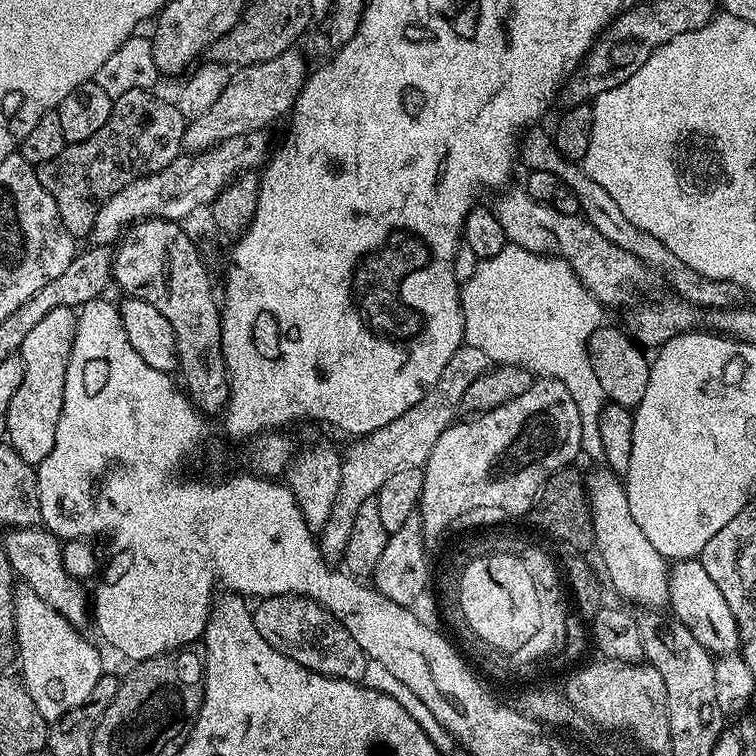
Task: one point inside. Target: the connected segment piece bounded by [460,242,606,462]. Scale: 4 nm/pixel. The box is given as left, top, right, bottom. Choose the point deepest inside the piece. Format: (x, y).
(520, 307)

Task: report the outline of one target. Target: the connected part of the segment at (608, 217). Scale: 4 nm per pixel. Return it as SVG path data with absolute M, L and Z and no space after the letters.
M606 190L602 192L592 192L592 202L588 202L588 208L581 208L579 213L582 215L584 211L588 212L583 215L586 219L604 238L607 238L615 244L626 250L627 253L634 254L640 261L647 264L657 271L674 286L675 295L698 308L704 307L707 310L721 310L735 307L742 298L740 288L736 284L726 282L725 280L710 280L697 271L690 270L690 266L686 266L680 258L675 257L672 250L668 250L666 246L650 235L646 231L638 230L632 222L630 222L625 212L620 210L617 202L607 193Z

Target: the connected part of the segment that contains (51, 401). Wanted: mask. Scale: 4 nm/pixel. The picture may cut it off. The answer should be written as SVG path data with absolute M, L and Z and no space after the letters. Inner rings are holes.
M71 308L50 310L22 342L18 355L22 358L22 386L10 398L10 410L6 414L6 443L22 458L22 462L38 466L54 450L54 434L58 430L58 418L62 418L62 402L66 386L66 366L74 350L77 313Z

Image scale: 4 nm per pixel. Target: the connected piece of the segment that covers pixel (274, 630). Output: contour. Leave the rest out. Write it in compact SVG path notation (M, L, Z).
M265 596L252 608L254 626L278 654L306 666L310 671L339 680L363 681L368 656L326 608L306 596Z

